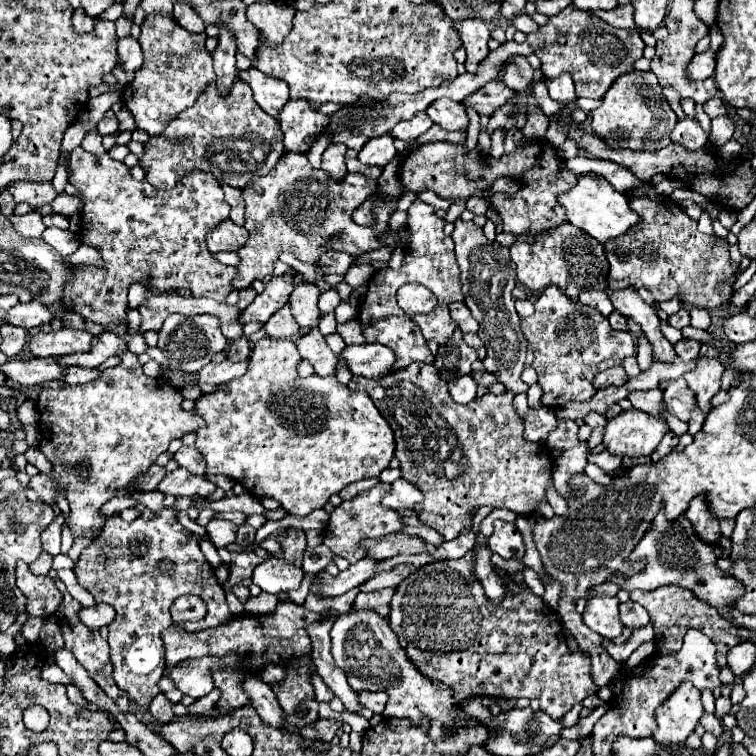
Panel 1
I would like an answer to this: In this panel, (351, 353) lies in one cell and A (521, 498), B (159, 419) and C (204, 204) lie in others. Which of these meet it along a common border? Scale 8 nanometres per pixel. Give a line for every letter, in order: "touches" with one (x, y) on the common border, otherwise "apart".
A: touches (373, 378)
B: apart
C: apart

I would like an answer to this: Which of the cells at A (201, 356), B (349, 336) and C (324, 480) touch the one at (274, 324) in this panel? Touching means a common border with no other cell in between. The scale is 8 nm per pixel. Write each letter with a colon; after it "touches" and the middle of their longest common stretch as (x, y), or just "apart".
A: apart
B: apart
C: touches (280, 338)

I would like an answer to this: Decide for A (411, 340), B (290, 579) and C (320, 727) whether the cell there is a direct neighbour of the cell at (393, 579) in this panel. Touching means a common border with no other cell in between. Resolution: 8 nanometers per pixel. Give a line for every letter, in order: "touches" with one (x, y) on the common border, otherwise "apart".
A: apart
B: apart
C: apart

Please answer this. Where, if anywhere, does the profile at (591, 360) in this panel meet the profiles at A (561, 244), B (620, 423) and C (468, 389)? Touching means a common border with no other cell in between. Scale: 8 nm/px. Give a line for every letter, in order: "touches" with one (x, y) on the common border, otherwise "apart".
A: touches (560, 290)
B: apart
C: apart

